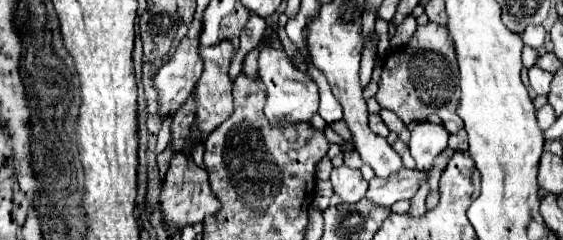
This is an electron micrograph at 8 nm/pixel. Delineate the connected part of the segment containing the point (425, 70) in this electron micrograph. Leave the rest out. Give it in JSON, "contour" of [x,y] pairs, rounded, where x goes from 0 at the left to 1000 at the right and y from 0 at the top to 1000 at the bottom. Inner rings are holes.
{"contour":[[[773,96],[741,113],[723,204],[716,213],[716,229],[698,229],[698,246],[687,238],[680,254],[680,304],[670,379],[673,438],[698,463],[719,521],[773,471],[798,554],[812,554],[822,529],[822,504],[812,479],[819,379],[812,354],[812,238],[805,171],[798,171],[794,113]]]}

